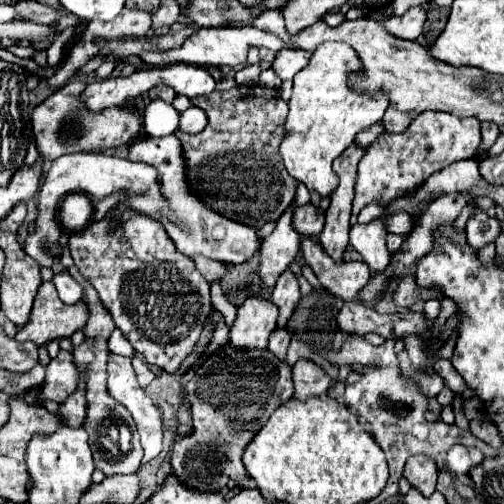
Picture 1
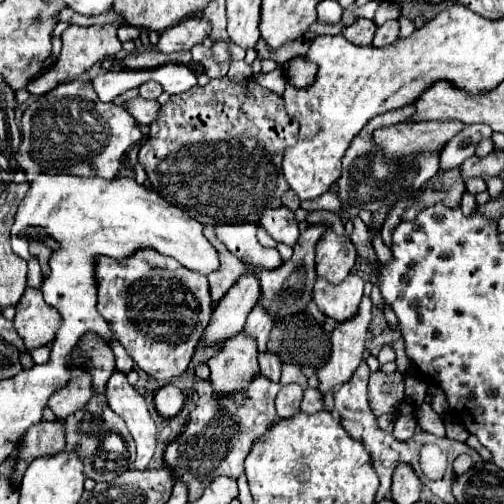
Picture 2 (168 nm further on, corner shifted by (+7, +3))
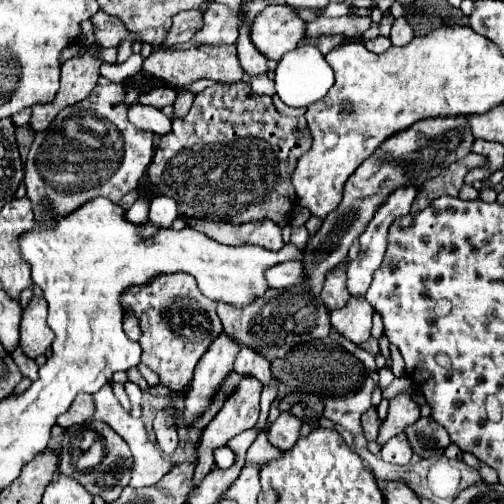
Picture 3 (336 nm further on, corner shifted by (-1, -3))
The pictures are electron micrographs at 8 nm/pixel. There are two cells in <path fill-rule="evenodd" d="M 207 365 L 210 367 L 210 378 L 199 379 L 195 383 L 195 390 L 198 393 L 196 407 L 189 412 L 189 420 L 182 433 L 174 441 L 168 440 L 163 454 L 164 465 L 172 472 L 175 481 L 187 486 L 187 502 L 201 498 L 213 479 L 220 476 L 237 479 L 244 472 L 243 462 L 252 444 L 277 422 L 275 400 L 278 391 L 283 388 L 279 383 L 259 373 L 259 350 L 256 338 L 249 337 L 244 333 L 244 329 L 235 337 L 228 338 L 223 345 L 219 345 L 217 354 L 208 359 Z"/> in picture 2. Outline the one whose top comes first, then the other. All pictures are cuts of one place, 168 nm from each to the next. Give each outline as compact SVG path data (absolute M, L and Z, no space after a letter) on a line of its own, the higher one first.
M244 329L235 337L228 338L223 345L218 346L218 352L208 359L210 367L210 380L217 397L227 397L234 393L243 392L248 383L259 373L259 350L256 338L249 337Z
M258 373L243 392L234 393L227 397L217 397L210 378L196 380L195 390L198 393L196 407L192 412L189 412L189 420L182 433L174 441L168 440L163 454L164 465L172 472L175 481L187 486L187 502L194 502L201 498L202 493L210 486L213 479L220 476L237 479L244 472L243 462L246 455L249 454L252 444L272 424L277 422L275 400L281 388L283 386L279 383L273 382L270 378Z

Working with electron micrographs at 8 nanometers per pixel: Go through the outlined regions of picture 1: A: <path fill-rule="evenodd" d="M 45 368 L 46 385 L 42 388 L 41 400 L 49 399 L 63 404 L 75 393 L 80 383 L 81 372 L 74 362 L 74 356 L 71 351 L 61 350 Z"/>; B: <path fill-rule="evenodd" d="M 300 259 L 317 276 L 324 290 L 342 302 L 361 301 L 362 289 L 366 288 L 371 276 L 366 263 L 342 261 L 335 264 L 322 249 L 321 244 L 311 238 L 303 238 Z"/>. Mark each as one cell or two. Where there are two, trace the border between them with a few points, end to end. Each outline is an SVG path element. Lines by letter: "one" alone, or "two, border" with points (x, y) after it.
A: one
B: one

